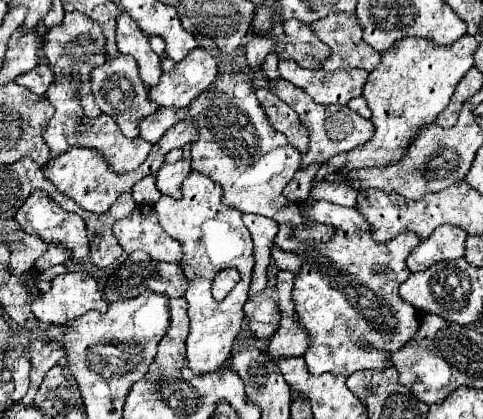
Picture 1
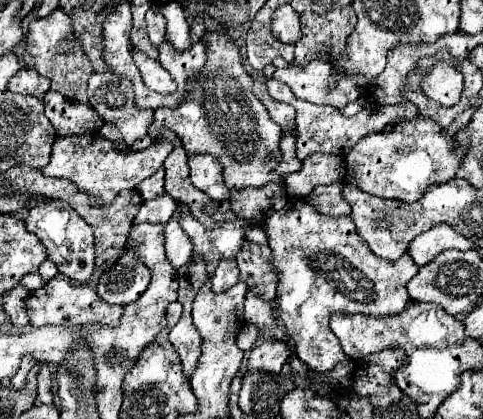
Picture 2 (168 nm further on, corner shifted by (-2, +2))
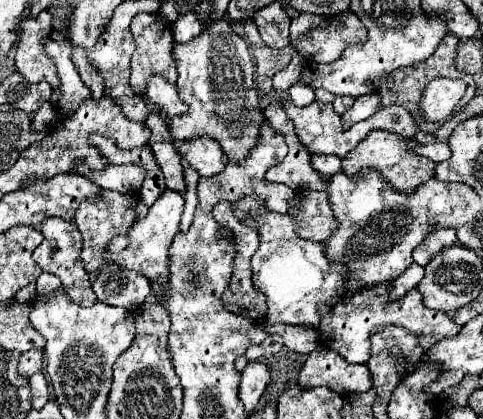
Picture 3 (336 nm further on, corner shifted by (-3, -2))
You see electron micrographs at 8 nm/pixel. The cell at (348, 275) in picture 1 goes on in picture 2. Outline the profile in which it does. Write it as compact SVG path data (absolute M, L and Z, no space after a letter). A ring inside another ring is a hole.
M292 200L274 212L262 228L272 250L272 264L278 272L276 310L294 340L296 356L308 368L328 372L348 360L328 326L330 314L344 312L382 318L400 314L410 302L406 284L418 272L414 260L408 254L398 262L374 256L366 242L358 238L354 222L348 216L328 218L304 200Z

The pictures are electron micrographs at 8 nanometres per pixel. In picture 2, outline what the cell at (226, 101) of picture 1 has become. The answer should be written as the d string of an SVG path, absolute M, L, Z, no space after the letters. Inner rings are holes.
M208 32L206 54L206 66L202 68L202 74L198 74L198 82L190 86L190 94L186 94L182 106L158 108L148 134L156 138L164 128L170 128L182 140L188 154L208 152L218 158L224 166L224 180L230 190L260 188L268 182L282 180L282 176L274 172L278 160L272 158L278 154L280 126L252 94L252 78L244 70L240 46L218 32Z

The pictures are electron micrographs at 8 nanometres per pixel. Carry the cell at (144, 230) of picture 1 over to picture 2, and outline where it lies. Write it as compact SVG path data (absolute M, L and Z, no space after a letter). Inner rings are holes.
M168 194L164 196L158 196L154 200L148 200L140 206L136 218L134 218L134 224L140 224L140 222L152 222L152 224L166 224L170 220L170 216L174 214L178 202L174 202L174 198L170 198Z

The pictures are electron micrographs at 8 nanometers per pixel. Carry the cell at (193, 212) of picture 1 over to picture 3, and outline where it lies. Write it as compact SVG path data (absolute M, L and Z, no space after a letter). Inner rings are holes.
M211 138L183 142L179 144L179 154L183 156L183 160L189 162L189 166L193 166L193 170L197 170L199 176L205 178L215 176L225 168L221 146Z

